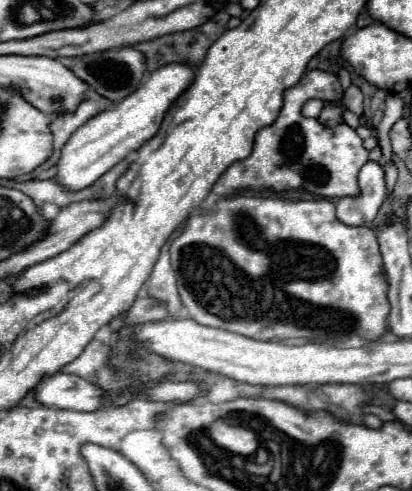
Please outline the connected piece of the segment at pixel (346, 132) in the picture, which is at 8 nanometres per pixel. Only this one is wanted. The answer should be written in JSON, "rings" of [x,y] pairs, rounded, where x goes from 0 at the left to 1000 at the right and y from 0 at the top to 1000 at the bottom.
{"rings":[[[757,141],[743,145],[733,153],[733,161],[723,165],[723,173],[704,177],[689,185],[689,210],[684,222],[675,230],[675,242],[650,255],[636,259],[621,279],[617,279],[617,299],[612,312],[597,324],[583,324],[573,332],[563,332],[544,356],[534,356],[534,365],[519,373],[515,393],[534,397],[534,401],[558,401],[587,385],[617,385],[617,389],[748,389],[757,397],[777,397],[777,401],[854,401],[869,397],[869,348],[874,340],[893,328],[893,308],[879,295],[879,283],[864,275],[864,267],[845,255],[820,255],[816,263],[796,263],[786,255],[777,255],[767,242],[743,242],[733,238],[728,222],[748,202],[782,202],[782,206],[806,206],[806,202],[825,202],[830,198],[830,177],[825,165],[811,149],[791,149],[777,141]]]}

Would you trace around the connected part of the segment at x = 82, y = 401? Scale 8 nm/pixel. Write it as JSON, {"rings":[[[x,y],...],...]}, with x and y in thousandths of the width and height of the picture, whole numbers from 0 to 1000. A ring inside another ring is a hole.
{"rings":[[[160,760],[107,764],[83,792],[87,817],[107,829],[233,837],[248,829],[248,796],[228,780]]]}

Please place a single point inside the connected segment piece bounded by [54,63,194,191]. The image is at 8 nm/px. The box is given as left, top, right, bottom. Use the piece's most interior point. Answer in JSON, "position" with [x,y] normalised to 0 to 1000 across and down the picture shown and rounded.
{"position":[257,283]}

